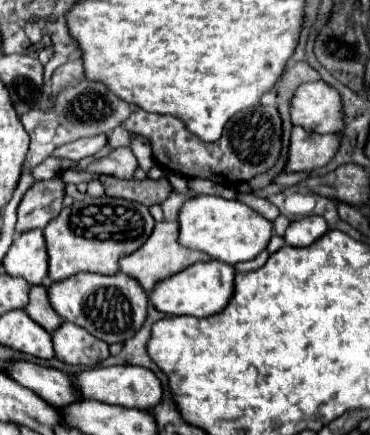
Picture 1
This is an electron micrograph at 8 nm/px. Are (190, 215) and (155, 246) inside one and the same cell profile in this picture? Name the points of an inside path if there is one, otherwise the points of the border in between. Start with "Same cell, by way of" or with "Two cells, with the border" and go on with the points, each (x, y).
Two cells, with the border (178, 221), (180, 224), (178, 239), (182, 247), (204, 252), (212, 259)

